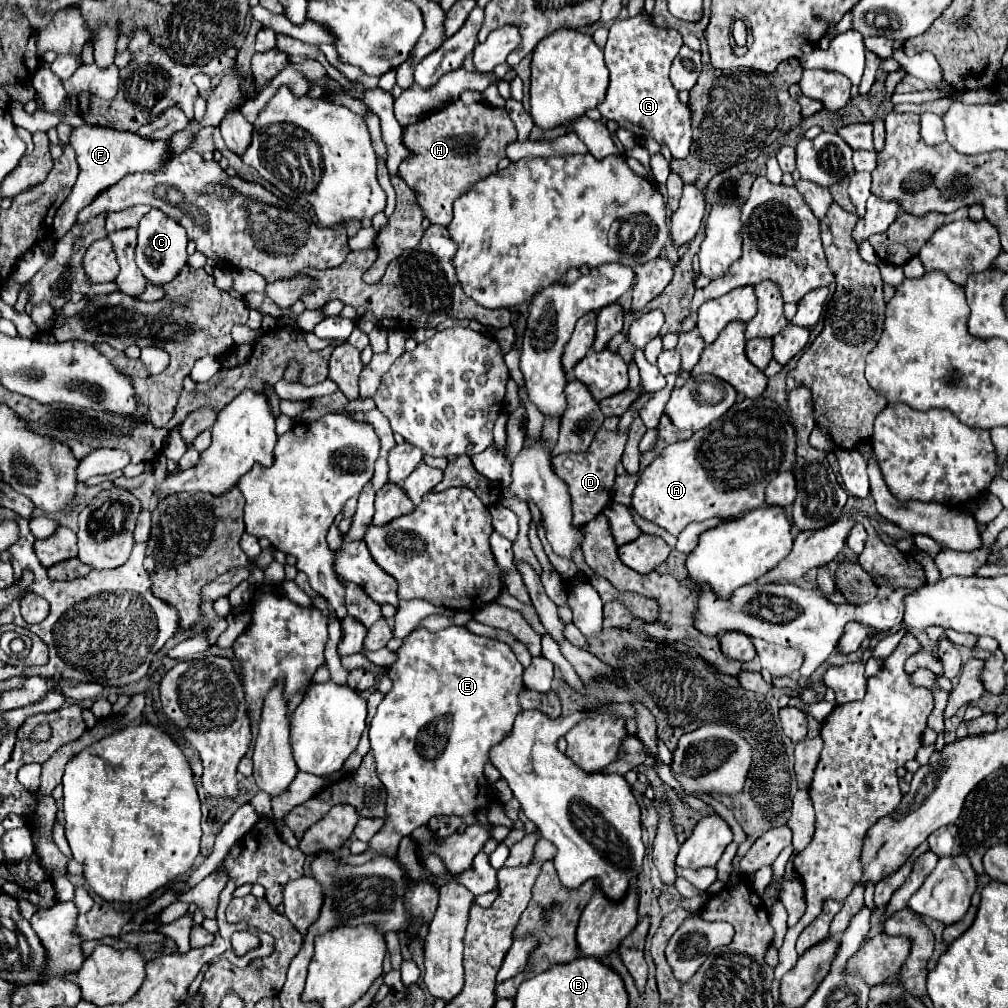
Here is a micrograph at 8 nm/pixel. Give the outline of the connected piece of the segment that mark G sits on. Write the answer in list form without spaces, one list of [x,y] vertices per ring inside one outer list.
[[[645,16],[615,20],[605,44],[605,62],[611,72],[611,82],[605,100],[597,106],[605,120],[617,122],[621,128],[631,130],[637,138],[655,138],[665,144],[673,158],[685,158],[691,150],[691,120],[687,104],[681,104],[677,90],[669,80],[669,68],[679,48],[683,46],[681,34],[673,28],[657,28]]]

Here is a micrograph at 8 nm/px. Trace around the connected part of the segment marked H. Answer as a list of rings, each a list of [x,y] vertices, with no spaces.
[[[461,100],[451,102],[437,114],[403,128],[403,144],[413,148],[413,160],[399,168],[399,176],[415,192],[423,216],[431,224],[447,226],[453,218],[453,202],[469,192],[479,180],[497,172],[497,162],[505,158],[505,144],[517,138],[515,124],[501,108],[485,104],[465,106]]]

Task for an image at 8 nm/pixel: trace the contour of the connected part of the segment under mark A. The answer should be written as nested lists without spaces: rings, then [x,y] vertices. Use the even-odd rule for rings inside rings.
[[[745,398],[689,440],[663,448],[639,476],[631,504],[641,518],[679,536],[691,522],[715,516],[733,520],[761,508],[765,486],[779,472],[793,468],[793,456],[795,432],[787,414],[761,398]]]

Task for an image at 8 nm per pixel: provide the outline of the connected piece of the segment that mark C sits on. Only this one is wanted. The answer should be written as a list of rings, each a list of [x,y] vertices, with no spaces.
[[[151,210],[141,222],[139,222],[139,242],[135,248],[137,266],[141,268],[143,276],[151,286],[163,286],[171,282],[179,270],[187,264],[187,234],[181,224],[171,220],[159,210]]]

